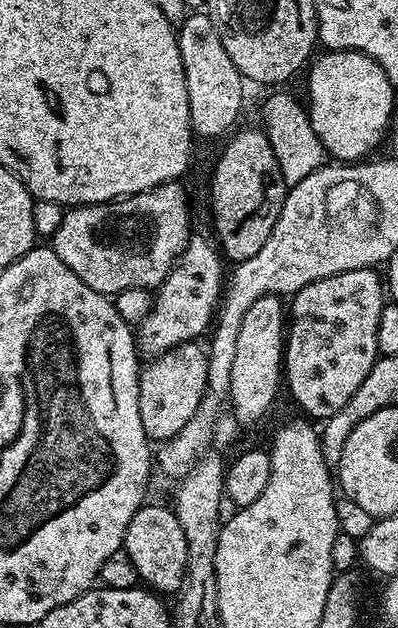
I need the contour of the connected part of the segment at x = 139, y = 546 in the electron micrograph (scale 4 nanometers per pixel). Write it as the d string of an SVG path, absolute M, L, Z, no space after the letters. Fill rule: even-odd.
M143 503L136 514L132 514L132 522L128 522L128 530L124 534L122 547L132 558L132 566L136 566L139 581L149 586L155 593L177 593L183 585L188 562L188 542L184 531L174 513L173 507L162 504Z

